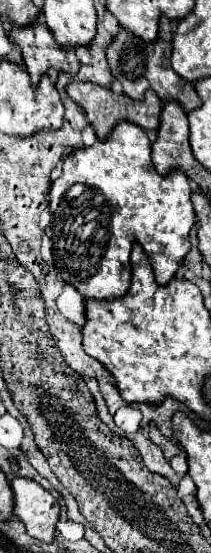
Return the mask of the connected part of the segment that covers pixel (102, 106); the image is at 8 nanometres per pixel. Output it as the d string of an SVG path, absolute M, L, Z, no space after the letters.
M78 81L78 83L70 83L66 87L68 95L86 111L88 115L88 121L90 125L94 127L98 139L104 139L112 127L118 123L118 121L132 121L136 125L140 125L142 129L146 131L152 131L152 129L158 129L158 123L160 123L160 113L162 113L162 101L160 97L156 97L156 93L152 93L152 89L148 89L144 101L132 101L128 95L124 93L114 93L112 89L108 87L102 87L102 85L96 85L96 83L84 83L84 81Z

